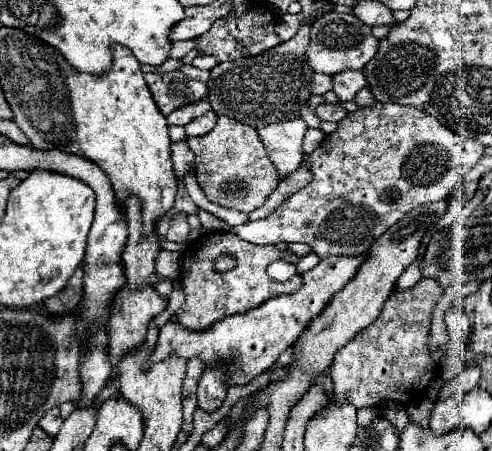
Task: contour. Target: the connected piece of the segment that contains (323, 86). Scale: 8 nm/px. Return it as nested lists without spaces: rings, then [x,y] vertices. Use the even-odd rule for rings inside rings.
[[[314,74],[312,78],[312,94],[326,94],[328,90],[332,90],[332,76],[328,74]]]

